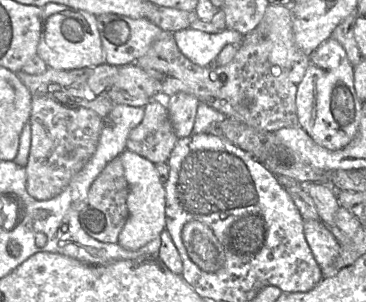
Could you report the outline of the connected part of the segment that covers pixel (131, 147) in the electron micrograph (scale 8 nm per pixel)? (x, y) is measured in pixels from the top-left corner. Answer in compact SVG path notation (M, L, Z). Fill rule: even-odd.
M154 98L144 107L142 121L130 131L126 150L157 165L167 163L176 141L165 100Z

